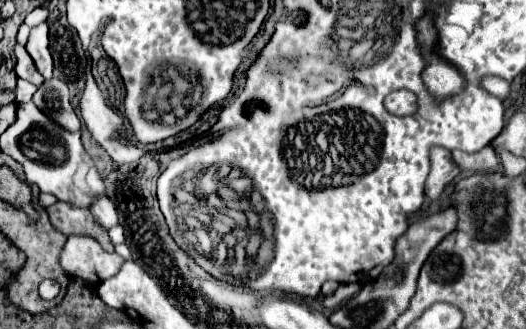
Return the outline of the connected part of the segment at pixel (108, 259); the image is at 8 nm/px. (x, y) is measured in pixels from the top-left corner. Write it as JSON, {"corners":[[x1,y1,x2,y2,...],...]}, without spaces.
{"corners":[[69,236,61,252,63,270,69,276,83,278,95,286,117,274,123,262,125,260,119,254,105,252,99,242,89,236]]}

